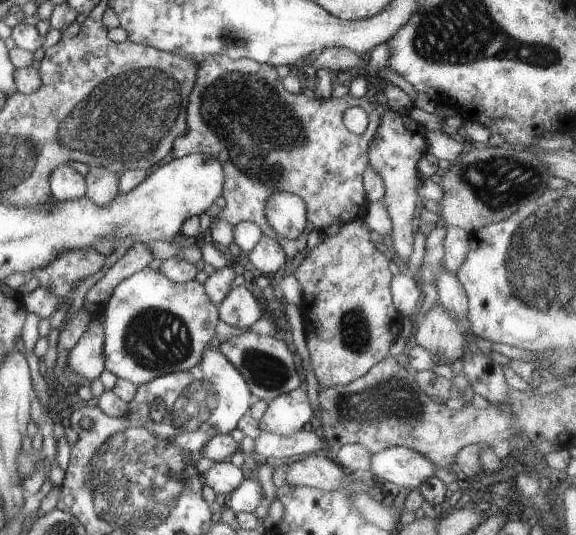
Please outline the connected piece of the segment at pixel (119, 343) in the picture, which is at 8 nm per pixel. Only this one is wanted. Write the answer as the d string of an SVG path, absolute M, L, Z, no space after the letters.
M146 267L123 279L99 309L103 317L103 366L112 375L131 381L135 386L159 375L183 372L200 361L203 349L215 335L217 306L209 300L203 284L196 279L184 283L170 281L160 272Z

